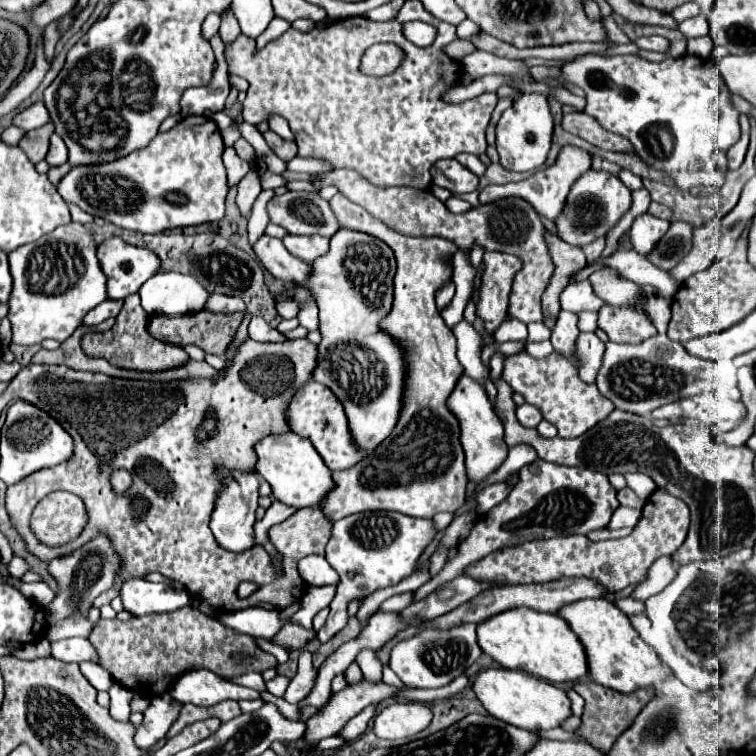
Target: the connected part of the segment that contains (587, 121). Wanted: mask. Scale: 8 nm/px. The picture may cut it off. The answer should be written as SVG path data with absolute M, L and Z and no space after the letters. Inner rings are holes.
M565 113L561 119L561 127L569 133L575 133L587 141L591 141L597 147L609 149L609 151L633 151L629 141L625 137L619 137L615 133L605 131L595 117L587 113Z

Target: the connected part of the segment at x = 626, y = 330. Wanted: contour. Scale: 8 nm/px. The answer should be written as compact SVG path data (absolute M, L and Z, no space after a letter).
M603 305L599 311L599 327L615 343L641 343L657 333L649 325L649 319L633 307Z

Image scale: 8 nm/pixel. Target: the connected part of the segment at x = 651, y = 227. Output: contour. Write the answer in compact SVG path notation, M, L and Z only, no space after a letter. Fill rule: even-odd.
M651 213L639 215L631 227L633 249L641 255L647 255L649 249L653 249L653 245L659 241L659 237L665 235L667 229L669 229L669 221L653 217Z

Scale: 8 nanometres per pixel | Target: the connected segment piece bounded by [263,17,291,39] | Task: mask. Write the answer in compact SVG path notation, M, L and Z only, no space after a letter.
M275 17L271 23L269 23L269 27L263 31L265 33L265 37L273 37L273 39L277 39L279 35L283 35L287 29L291 27L291 23L287 21L287 19L281 19L281 17Z

